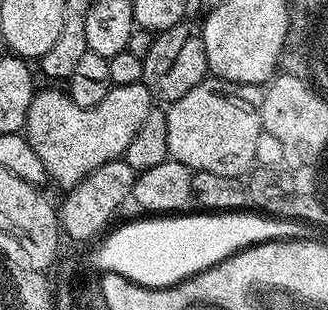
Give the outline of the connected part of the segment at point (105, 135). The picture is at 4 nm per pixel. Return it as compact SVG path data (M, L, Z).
M142 81L114 86L107 92L107 96L103 96L103 100L99 100L99 104L91 108L79 108L79 104L69 99L68 93L38 89L27 108L23 133L31 148L35 150L35 156L39 156L39 160L43 162L43 168L49 173L50 179L54 183L57 181L61 188L68 188L79 184L83 176L87 176L104 162L120 159L150 109L151 99Z

